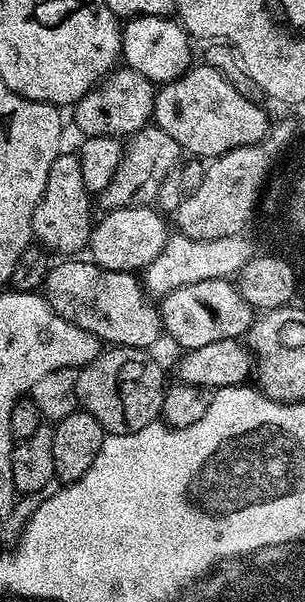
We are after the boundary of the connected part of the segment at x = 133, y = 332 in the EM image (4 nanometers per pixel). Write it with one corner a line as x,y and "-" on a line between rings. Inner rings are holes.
62,260
59,266
51,265
46,271
44,297
46,303
64,320
76,324
84,332
101,338
103,343
115,346
153,347
153,342
163,337
162,316
151,295
142,288
141,281
125,270
105,270
92,260

